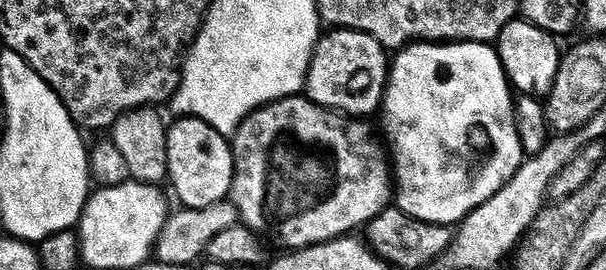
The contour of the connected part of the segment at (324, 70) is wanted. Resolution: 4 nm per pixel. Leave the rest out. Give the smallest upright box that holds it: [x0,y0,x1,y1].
[304,27,391,119]

